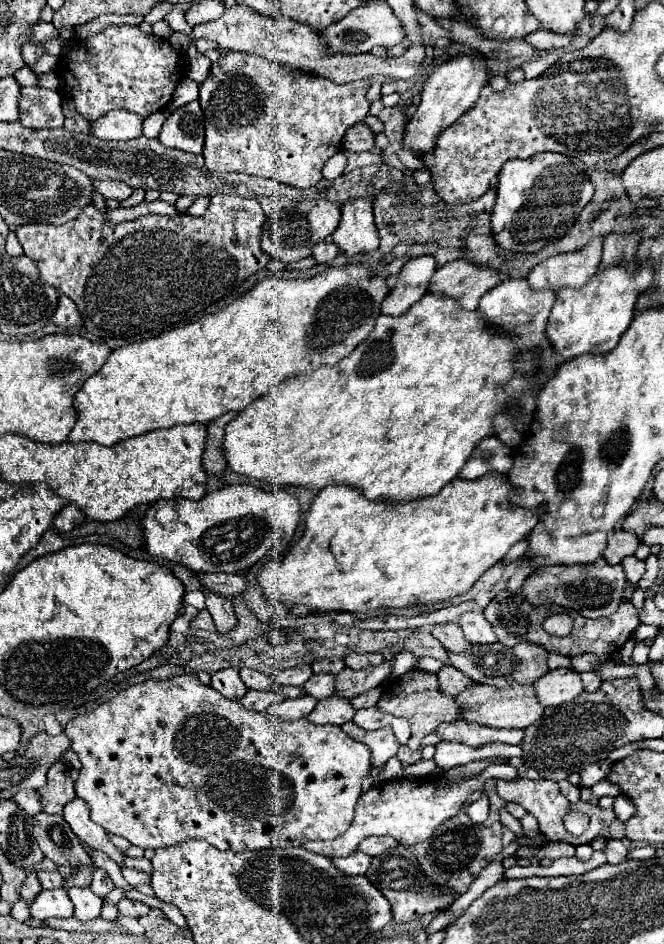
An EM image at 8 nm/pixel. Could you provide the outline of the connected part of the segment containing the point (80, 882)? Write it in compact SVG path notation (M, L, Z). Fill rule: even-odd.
M82 866L82 868L76 868L76 874L70 876L70 878L66 878L64 888L68 890L68 888L72 888L72 886L90 886L92 872L94 872L94 868L84 868L84 866Z

